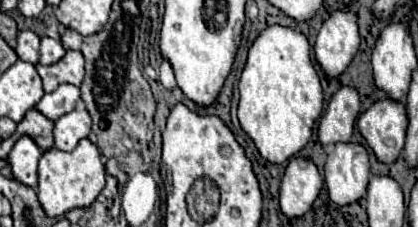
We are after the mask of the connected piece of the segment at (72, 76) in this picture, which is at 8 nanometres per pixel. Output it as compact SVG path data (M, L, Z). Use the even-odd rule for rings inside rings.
M68 50L60 62L52 66L38 64L36 70L44 82L44 92L52 92L60 84L80 86L84 80L84 56L76 50Z

